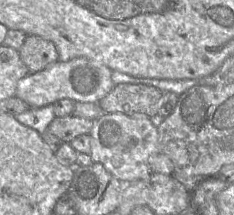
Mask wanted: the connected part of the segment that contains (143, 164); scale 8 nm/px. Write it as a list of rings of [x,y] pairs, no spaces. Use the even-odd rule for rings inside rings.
[[[102,113],[94,120],[89,132],[91,137],[90,157],[101,163],[120,182],[130,182],[148,177],[152,171],[149,158],[159,152],[158,128],[146,115]]]

